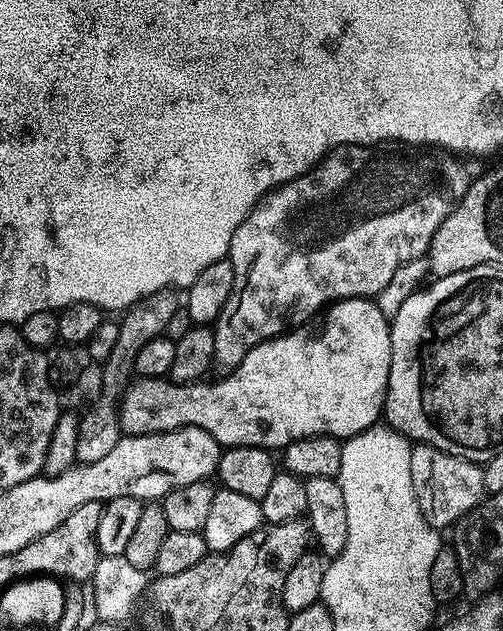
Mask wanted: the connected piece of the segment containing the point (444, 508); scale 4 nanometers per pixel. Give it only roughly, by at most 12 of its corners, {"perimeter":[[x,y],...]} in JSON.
{"perimeter":[[424,442],[409,472],[423,519],[454,527],[485,497],[483,466]]}

